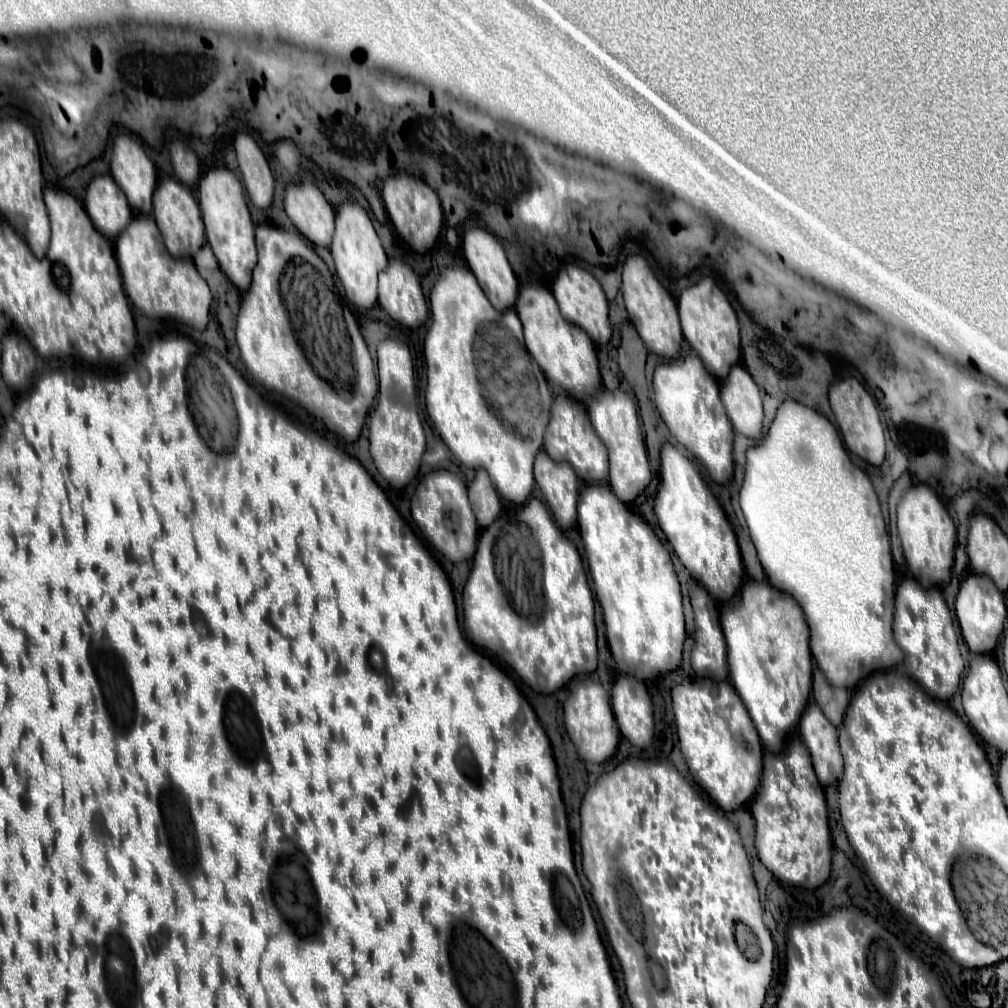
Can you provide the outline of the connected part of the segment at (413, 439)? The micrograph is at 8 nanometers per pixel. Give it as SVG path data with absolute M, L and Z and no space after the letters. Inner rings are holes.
M383 338L377 346L378 399L369 414L370 454L385 480L403 488L417 472L425 454L425 428L417 410L417 386L411 364L411 352L399 338Z

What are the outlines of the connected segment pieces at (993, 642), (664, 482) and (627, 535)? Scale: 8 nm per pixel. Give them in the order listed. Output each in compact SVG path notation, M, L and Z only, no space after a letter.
M983 574L967 576L961 584L961 590L959 590L959 596L955 602L955 612L957 612L959 626L961 626L961 632L963 632L963 638L969 646L969 650L977 652L977 654L993 652L993 648L997 646L999 636L1003 632L1005 618L1007 618L1005 598L1003 598L1003 592L995 586L995 582Z
M669 442L661 448L661 482L655 496L655 514L669 544L691 576L717 600L731 600L743 582L743 562L735 532L695 464Z
M607 482L581 488L577 514L617 668L647 682L677 668L685 642L685 618L681 586L667 548L641 514L613 494Z

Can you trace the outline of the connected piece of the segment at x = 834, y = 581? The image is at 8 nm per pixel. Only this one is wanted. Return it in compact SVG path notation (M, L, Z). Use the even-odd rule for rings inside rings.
M795 400L777 408L765 440L747 450L739 504L769 582L797 598L805 610L813 658L833 686L853 688L871 672L903 660L903 650L893 638L895 574L879 498L869 476L851 464L837 430L821 412Z

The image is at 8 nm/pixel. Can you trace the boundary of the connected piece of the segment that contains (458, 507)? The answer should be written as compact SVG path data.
M437 470L437 472L427 474L419 482L419 486L411 498L411 514L413 514L417 528L423 532L423 536L445 558L449 558L451 562L461 562L461 560L473 558L479 526L477 526L475 514L471 510L469 498L467 498L467 486L459 476L455 476L449 470Z

